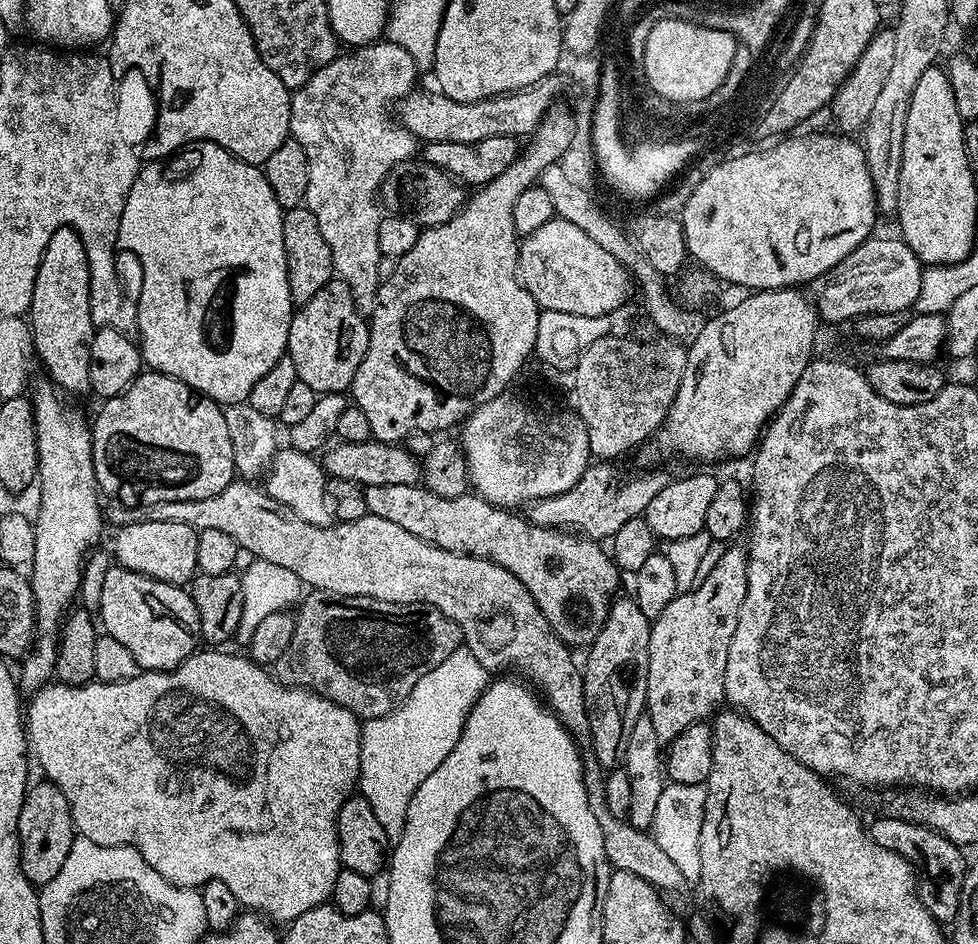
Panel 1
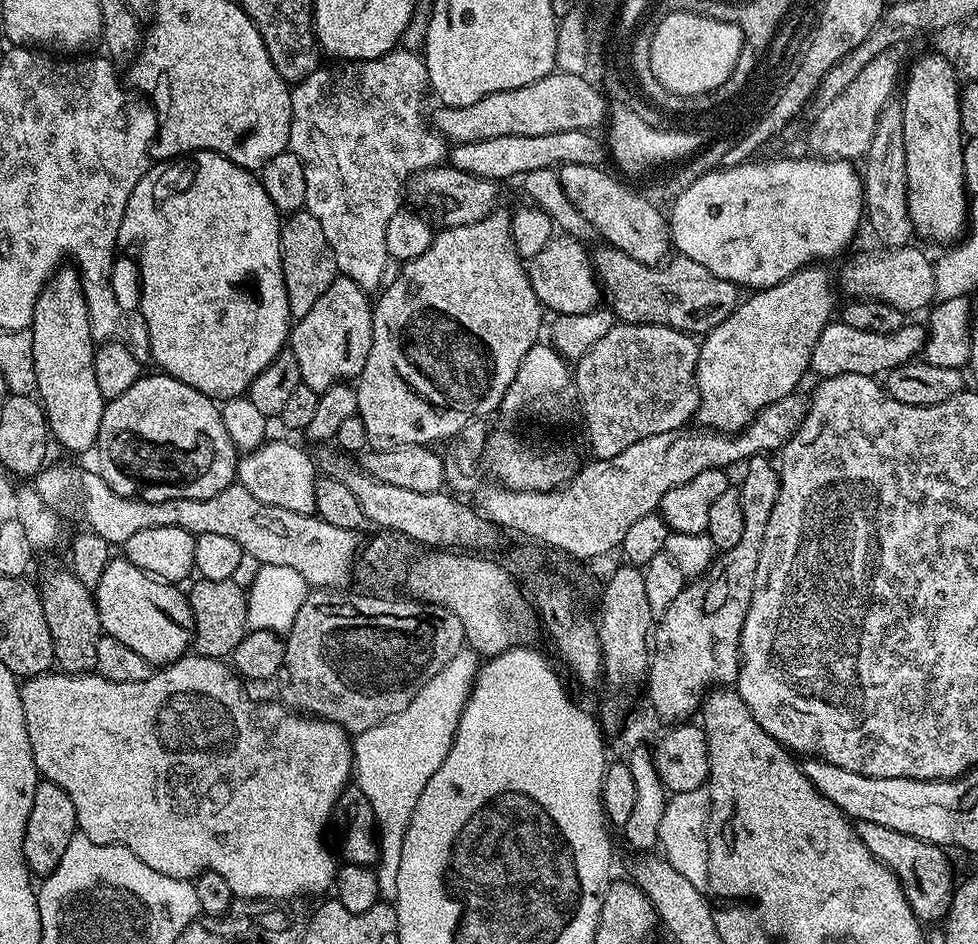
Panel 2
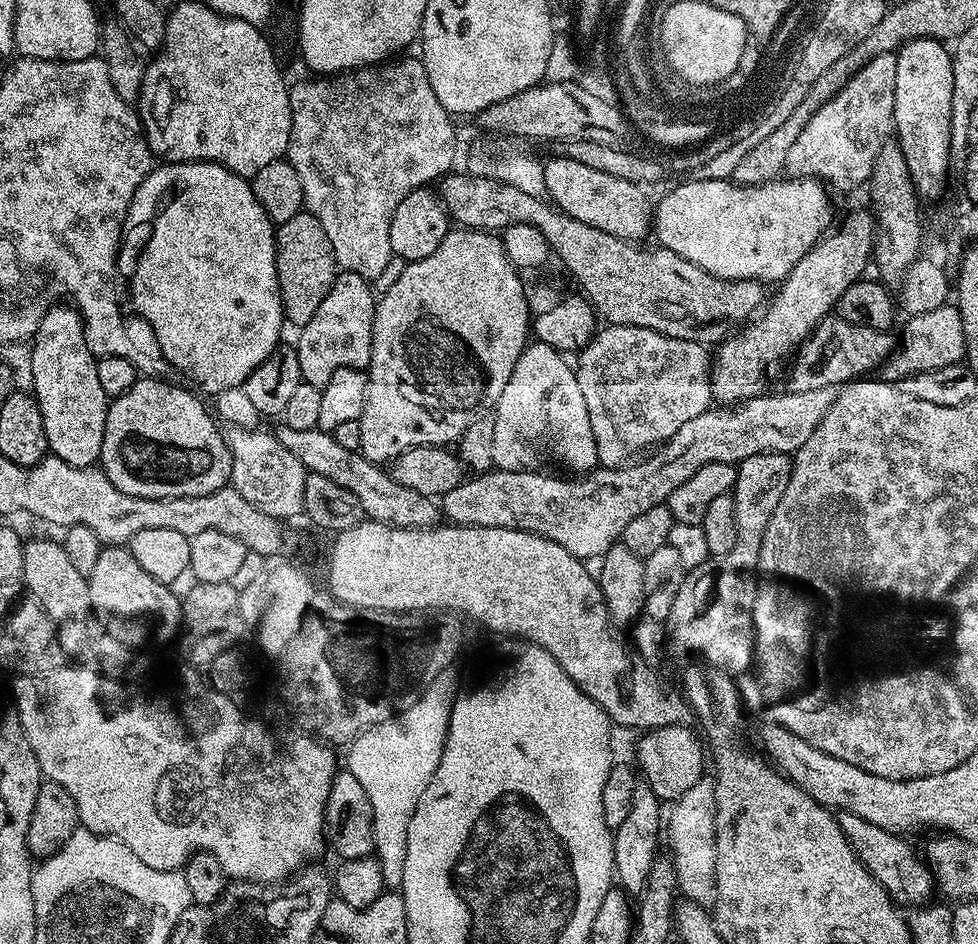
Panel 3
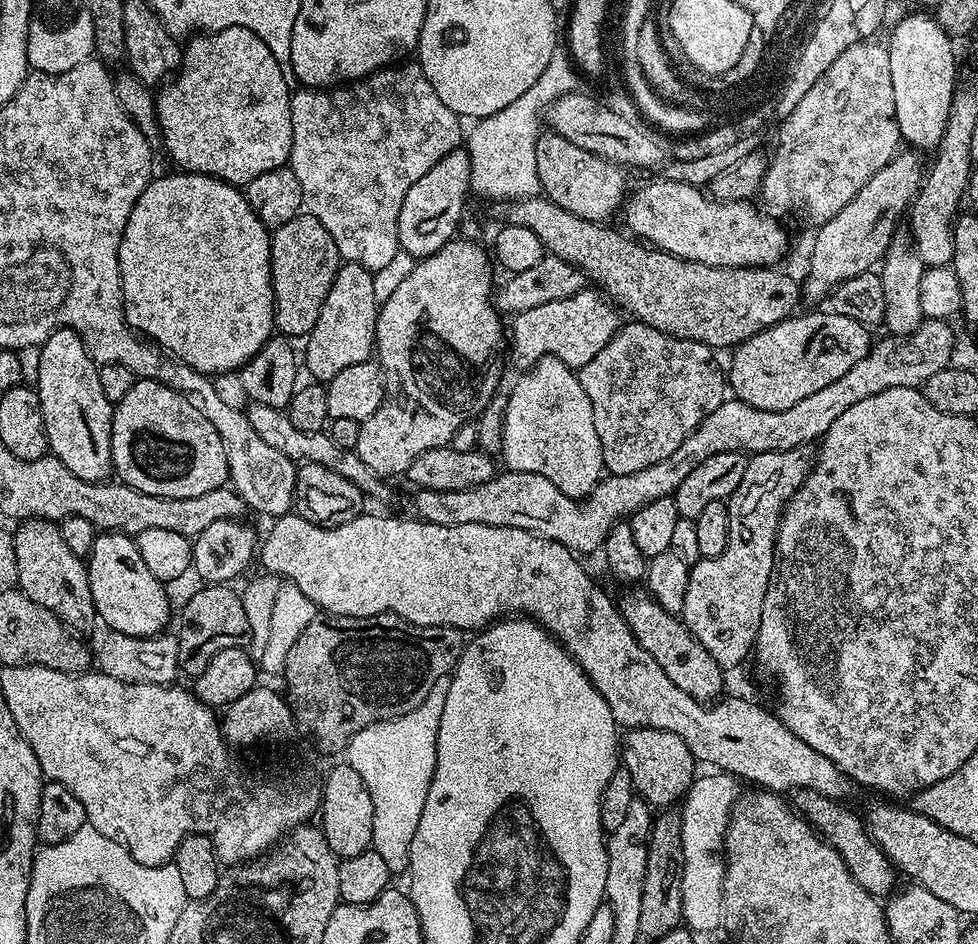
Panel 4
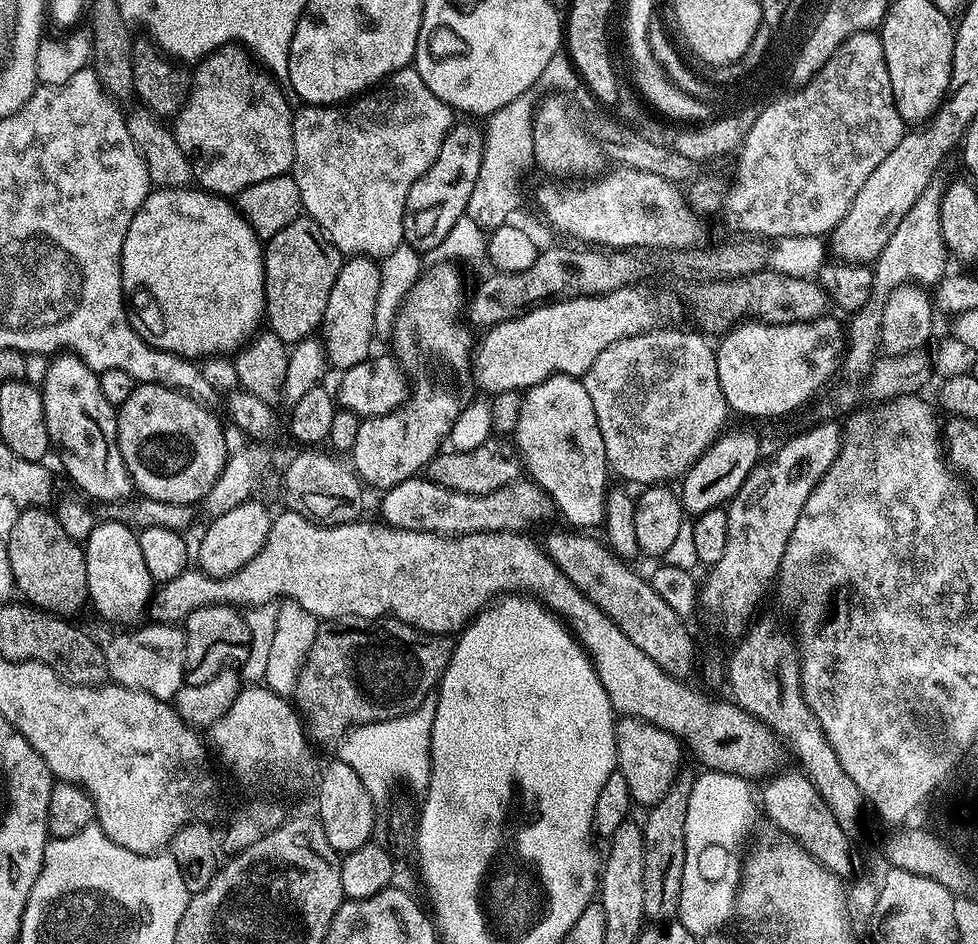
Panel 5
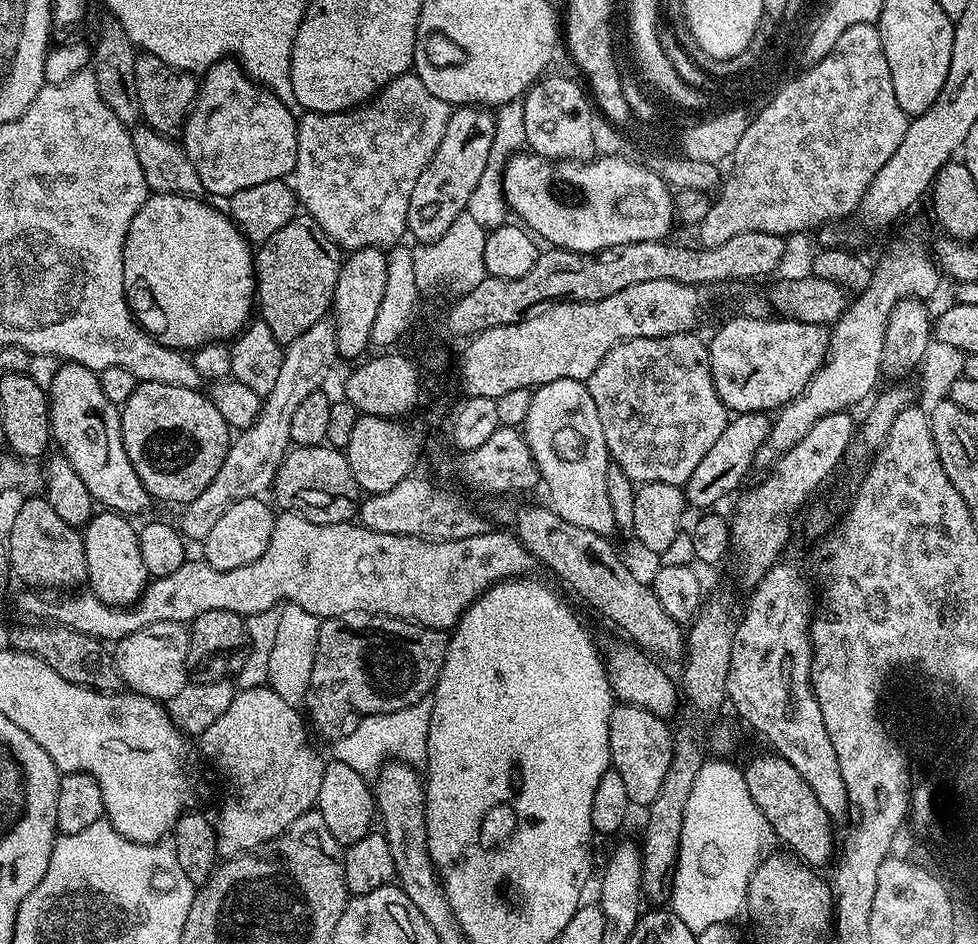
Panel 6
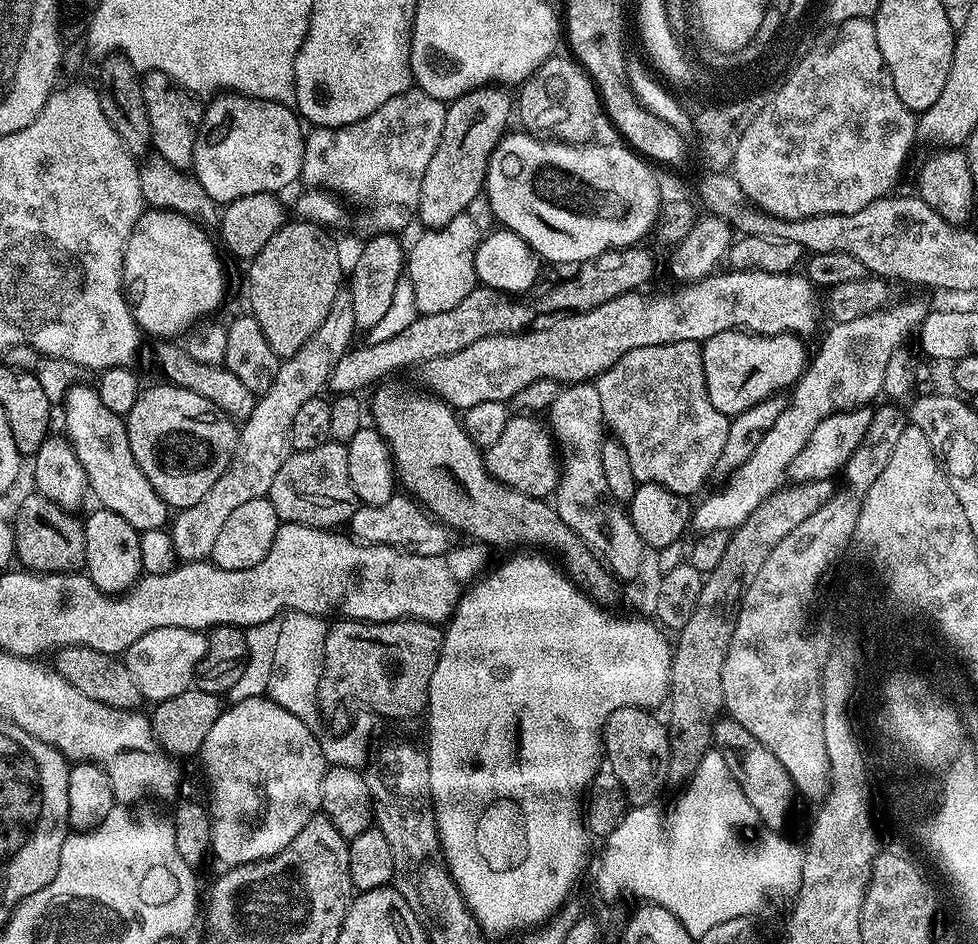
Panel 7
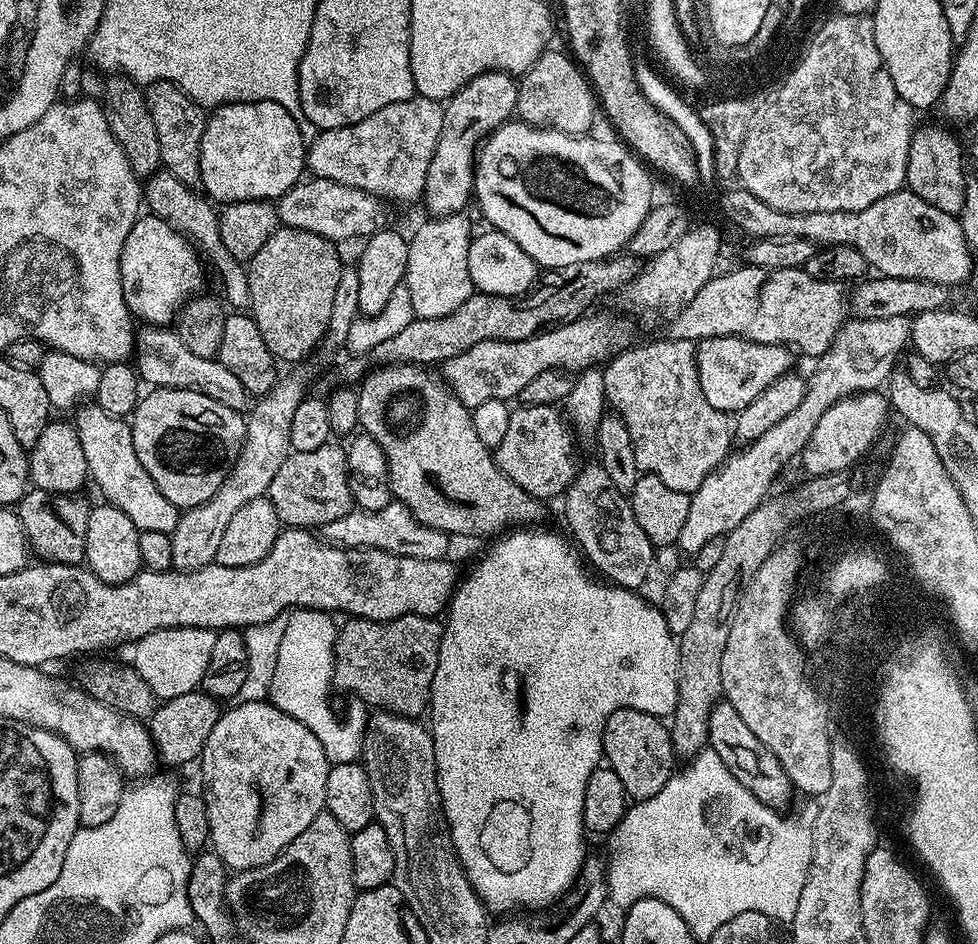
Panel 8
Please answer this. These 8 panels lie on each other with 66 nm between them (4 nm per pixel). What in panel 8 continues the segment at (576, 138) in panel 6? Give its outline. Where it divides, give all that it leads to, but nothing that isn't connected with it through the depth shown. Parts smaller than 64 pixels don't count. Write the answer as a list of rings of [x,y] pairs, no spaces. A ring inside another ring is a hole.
[[[544,51],[519,77],[516,85],[518,102],[515,115],[525,124],[534,124],[538,128],[552,128],[555,132],[565,132],[567,136],[583,136],[591,133],[593,131],[592,115],[598,112],[598,100],[594,95],[594,89],[580,65],[567,51],[566,53],[552,51]]]

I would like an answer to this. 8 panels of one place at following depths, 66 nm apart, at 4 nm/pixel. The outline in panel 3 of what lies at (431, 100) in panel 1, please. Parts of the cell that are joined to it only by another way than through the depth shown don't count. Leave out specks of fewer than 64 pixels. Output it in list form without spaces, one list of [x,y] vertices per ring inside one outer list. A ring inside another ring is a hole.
[[[541,82],[498,102],[478,113],[480,124],[488,132],[509,132],[509,137],[525,136],[528,140],[600,140],[602,145],[627,149],[628,130],[630,123],[628,117],[617,116],[615,111],[606,104],[600,103],[588,92],[581,91],[572,85],[560,83]]]

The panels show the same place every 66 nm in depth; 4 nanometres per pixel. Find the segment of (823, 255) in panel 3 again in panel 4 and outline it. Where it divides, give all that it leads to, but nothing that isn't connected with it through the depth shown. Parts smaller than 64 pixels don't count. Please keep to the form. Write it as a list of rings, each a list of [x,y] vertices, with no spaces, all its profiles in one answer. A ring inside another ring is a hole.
[[[916,150],[897,151],[892,160],[886,162],[886,166],[882,166],[882,170],[878,170],[878,174],[874,174],[874,178],[870,178],[870,182],[866,182],[866,186],[862,186],[862,190],[858,190],[858,194],[854,194],[854,198],[850,198],[850,202],[846,202],[842,210],[838,210],[838,214],[834,214],[834,218],[815,229],[816,241],[813,242],[812,253],[808,256],[808,277],[802,280],[802,296],[805,301],[820,300],[823,296],[825,299],[842,282],[863,272],[871,272],[881,263],[892,236],[901,225],[902,217],[909,211],[912,199],[920,191],[926,175],[925,165],[920,165],[920,156],[921,153]]]

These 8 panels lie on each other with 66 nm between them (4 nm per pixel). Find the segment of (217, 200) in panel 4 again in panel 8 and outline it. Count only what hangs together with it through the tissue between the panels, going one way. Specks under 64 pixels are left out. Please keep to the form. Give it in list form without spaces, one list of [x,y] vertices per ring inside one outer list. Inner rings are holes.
[[[141,215],[126,234],[120,251],[120,281],[129,313],[148,326],[171,325],[186,301],[202,289],[205,265],[202,260],[200,265],[199,259],[193,241],[185,233],[158,216]]]

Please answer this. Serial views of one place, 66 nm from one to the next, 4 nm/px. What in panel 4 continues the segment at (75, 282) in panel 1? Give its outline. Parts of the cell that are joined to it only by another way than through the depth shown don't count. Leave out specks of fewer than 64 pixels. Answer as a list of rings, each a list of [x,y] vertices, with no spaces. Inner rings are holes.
[[[73,328],[54,329],[39,347],[41,357],[34,387],[42,406],[49,453],[78,478],[107,481],[114,472],[110,454],[114,405],[106,398],[106,394],[102,394],[96,361]]]

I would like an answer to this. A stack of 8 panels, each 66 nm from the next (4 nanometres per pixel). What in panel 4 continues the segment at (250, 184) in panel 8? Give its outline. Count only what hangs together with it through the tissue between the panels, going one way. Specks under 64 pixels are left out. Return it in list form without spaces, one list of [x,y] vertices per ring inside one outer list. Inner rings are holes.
[[[245,28],[196,34],[187,44],[178,71],[154,96],[160,140],[169,158],[176,163],[173,165],[185,172],[201,172],[237,186],[248,185],[258,174],[266,174],[266,170],[285,167],[292,155],[292,97],[289,77],[274,54],[270,54],[270,46]]]

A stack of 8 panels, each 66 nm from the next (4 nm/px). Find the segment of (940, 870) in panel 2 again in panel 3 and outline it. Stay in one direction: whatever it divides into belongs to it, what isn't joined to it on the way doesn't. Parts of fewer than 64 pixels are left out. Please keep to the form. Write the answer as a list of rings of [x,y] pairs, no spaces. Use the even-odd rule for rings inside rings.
[[[839,813],[840,829],[850,842],[854,854],[866,866],[868,873],[886,890],[886,894],[897,905],[908,910],[923,906],[933,899],[934,877],[925,857],[907,844],[903,835],[882,830],[866,822],[866,818],[854,818],[854,814]]]

